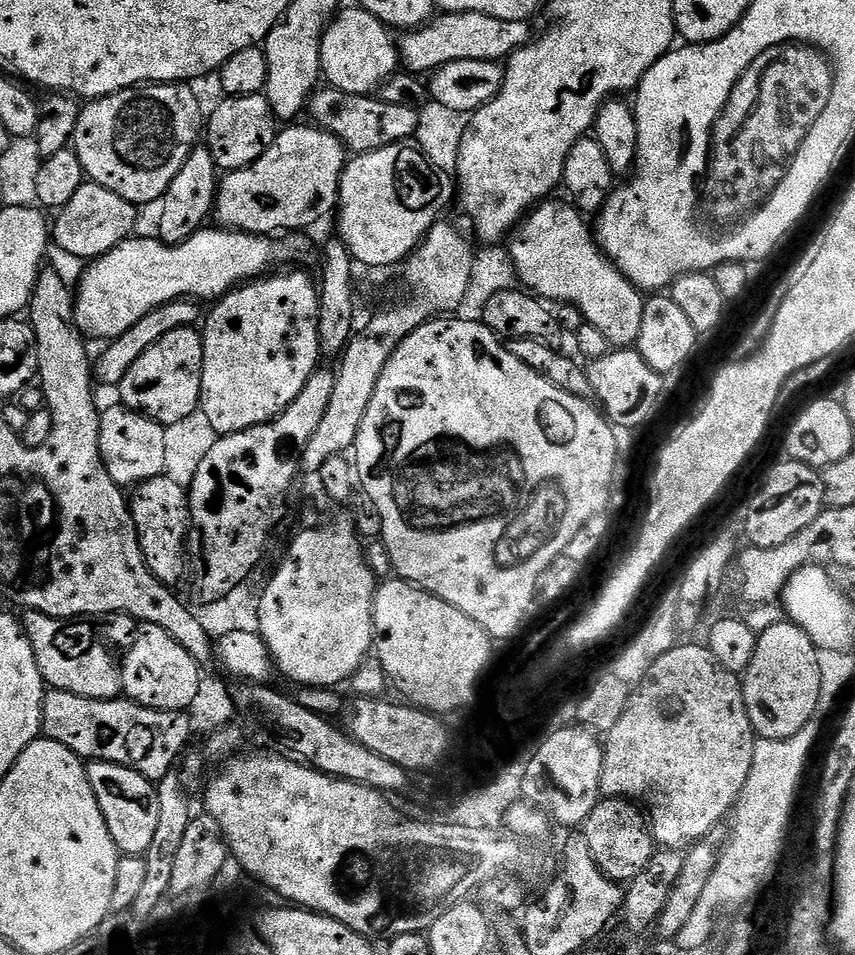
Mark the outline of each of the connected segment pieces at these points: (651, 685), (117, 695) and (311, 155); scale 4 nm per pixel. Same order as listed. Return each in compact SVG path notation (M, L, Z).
M677 643L675 648L671 648L669 652L652 661L650 667L645 672L648 673L645 674L644 681L640 684L640 689L637 692L635 689L629 695L628 705L622 714L622 718L618 718L618 722L608 731L606 739L603 741L604 761L602 762L600 790L605 797L623 798L643 806L646 809L647 819L650 821L652 838L661 849L674 848L684 850L702 839L706 834L717 831L721 827L720 819L724 815L725 819L735 809L736 801L744 793L746 778L750 778L750 766L754 762L754 746L758 737L756 731L752 729L750 714L746 710L746 702L744 701L744 690L737 673L727 672L716 661L714 654L710 654L710 650L703 643Z
M31 610L23 614L24 633L30 638L30 646L34 646L38 670L49 689L57 688L95 700L121 699L120 664L112 648L124 650L132 643L138 631L138 621L134 617L125 612L87 618L47 616Z
M300 123L281 127L276 133L276 141L268 147L266 154L262 154L262 158L255 160L249 168L227 173L219 181L214 209L214 220L219 227L251 232L253 236L292 234L297 230L308 230L304 228L318 223L323 216L333 215L340 194L340 176L346 163L344 143L333 132L325 132L311 123Z

